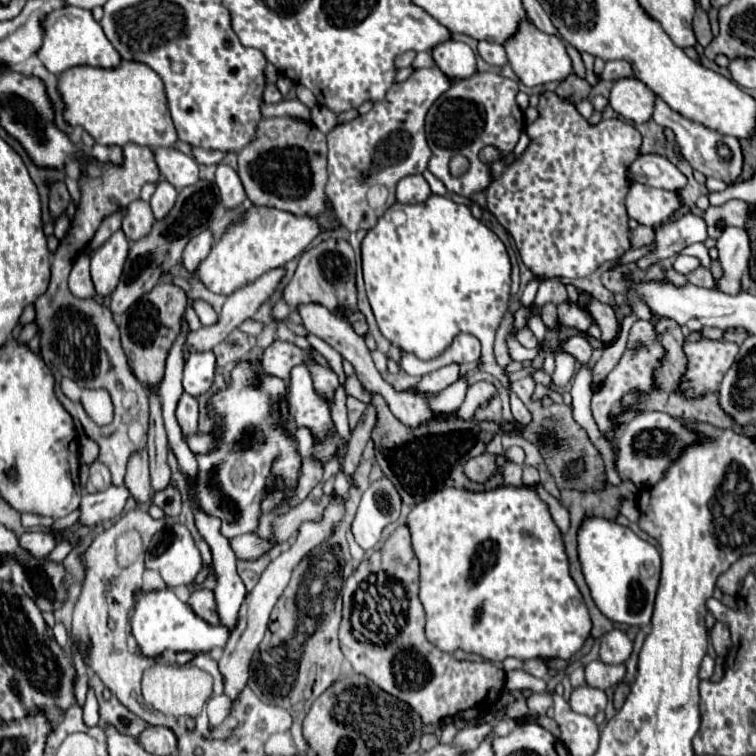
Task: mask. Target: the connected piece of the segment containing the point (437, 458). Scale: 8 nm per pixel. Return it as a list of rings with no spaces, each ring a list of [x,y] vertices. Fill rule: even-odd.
[[[371,393],[371,403],[377,407],[377,425],[373,431],[377,463],[383,475],[395,485],[403,503],[407,505],[415,505],[423,501],[427,493],[433,493],[443,487],[481,491],[483,489],[481,485],[471,483],[463,475],[465,461],[485,453],[489,441],[503,431],[515,431],[517,435],[521,435],[521,429],[517,429],[517,421],[507,421],[507,423],[477,421],[477,419],[465,421],[451,415],[425,421],[415,429],[399,423],[399,419],[395,419],[395,415],[389,411],[381,395]]]

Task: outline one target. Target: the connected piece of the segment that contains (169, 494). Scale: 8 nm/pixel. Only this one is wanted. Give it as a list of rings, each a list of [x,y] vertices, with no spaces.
[[[169,485],[167,489],[155,493],[155,505],[161,507],[165,515],[177,517],[181,513],[181,493],[173,485]]]

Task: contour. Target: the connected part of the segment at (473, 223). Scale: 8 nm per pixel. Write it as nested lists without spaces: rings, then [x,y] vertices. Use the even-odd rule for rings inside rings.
[[[431,195],[425,203],[419,203],[419,205],[401,205],[401,203],[395,203],[381,219],[379,223],[369,229],[367,237],[363,239],[361,243],[361,259],[363,259],[363,277],[365,277],[365,289],[367,289],[367,297],[369,297],[369,303],[371,303],[371,309],[373,309],[373,315],[377,319],[377,325],[381,329],[381,333],[399,349],[403,351],[411,351],[415,353],[419,359],[435,359],[439,357],[451,343],[453,339],[459,335],[459,333],[469,333],[469,335],[475,335],[483,347],[483,363],[491,361],[493,357],[493,343],[495,343],[495,333],[507,313],[507,303],[509,303],[509,291],[511,291],[511,261],[509,261],[509,255],[507,255],[507,249],[505,245],[501,243],[501,239],[491,231],[487,229],[481,221],[477,221],[473,215],[471,215],[471,209],[467,205],[457,205],[455,201],[451,201],[449,197],[441,197],[441,195]],[[395,211],[403,211],[405,213],[405,223],[403,225],[395,225],[391,215]]]

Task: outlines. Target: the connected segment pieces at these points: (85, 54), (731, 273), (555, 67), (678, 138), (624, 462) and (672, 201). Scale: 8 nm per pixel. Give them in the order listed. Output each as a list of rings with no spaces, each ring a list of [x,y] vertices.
[[[71,5],[59,11],[53,11],[43,21],[43,27],[45,27],[45,39],[37,55],[53,75],[61,75],[63,71],[79,65],[91,65],[91,67],[103,67],[103,69],[113,69],[121,65],[121,55],[105,37],[101,25],[93,19],[91,11],[87,9]]]
[[[725,227],[717,241],[717,251],[723,267],[723,277],[717,281],[717,287],[723,293],[737,295],[741,289],[741,275],[749,267],[751,259],[749,233],[745,227]]]
[[[523,23],[523,27],[519,27],[519,35],[515,35],[515,39],[511,39],[511,43],[505,43],[503,47],[507,51],[509,65],[513,67],[515,75],[527,87],[545,85],[551,81],[565,81],[569,75],[573,75],[573,65],[571,65],[571,59],[565,51],[563,41],[539,31],[533,23]]]
[[[655,99],[655,111],[653,111],[653,121],[659,123],[661,127],[667,127],[675,133],[675,143],[681,149],[681,155],[685,157],[685,161],[695,169],[701,171],[705,177],[715,177],[725,181],[727,185],[735,183],[741,175],[741,167],[743,167],[743,153],[741,153],[741,145],[739,139],[729,137],[729,135],[719,135],[717,131],[711,131],[699,123],[691,123],[687,119],[683,119],[681,115],[675,115],[675,111],[671,111],[667,107],[667,103],[663,103],[661,99]]]
[[[645,411],[635,415],[621,427],[617,437],[619,477],[633,481],[637,487],[651,487],[651,483],[657,483],[661,479],[667,463],[671,463],[671,459],[679,455],[683,443],[695,443],[695,435],[691,435],[691,431],[687,431],[679,419],[673,419],[671,415],[659,411]]]
[[[631,185],[627,201],[627,215],[641,225],[663,225],[669,217],[681,209],[681,199],[677,193],[653,189],[649,185]]]

